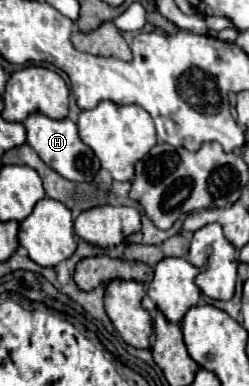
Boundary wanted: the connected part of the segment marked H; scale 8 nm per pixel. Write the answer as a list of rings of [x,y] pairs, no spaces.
[[[31,114],[23,120],[23,126],[27,130],[27,144],[37,152],[37,156],[55,172],[59,172],[63,178],[71,182],[91,182],[99,172],[99,160],[93,154],[93,150],[81,142],[77,124],[69,118],[63,120],[51,120],[43,114]]]

